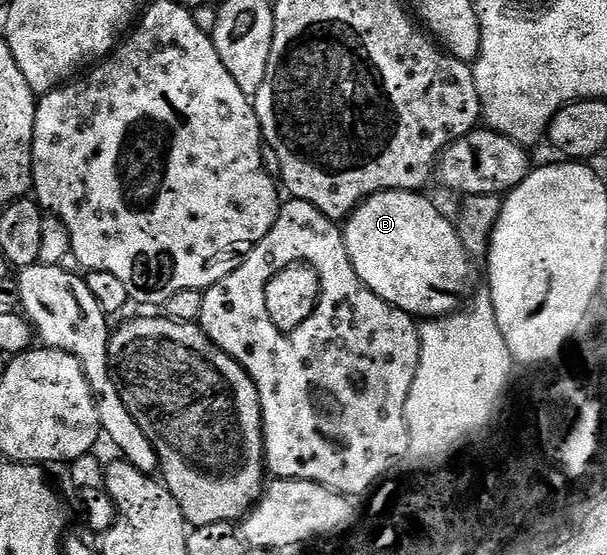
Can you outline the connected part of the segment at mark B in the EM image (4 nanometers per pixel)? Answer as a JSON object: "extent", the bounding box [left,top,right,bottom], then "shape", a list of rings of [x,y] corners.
{"extent":[342,191,472,318],"shape":[[[422,191],[378,192],[376,196],[370,196],[355,207],[342,225],[343,241],[349,250],[349,262],[353,262],[353,270],[357,270],[357,278],[361,278],[373,294],[416,318],[451,316],[460,311],[468,299],[472,257],[463,245],[458,227],[452,221],[450,224],[442,210],[423,195],[427,194]]]}

